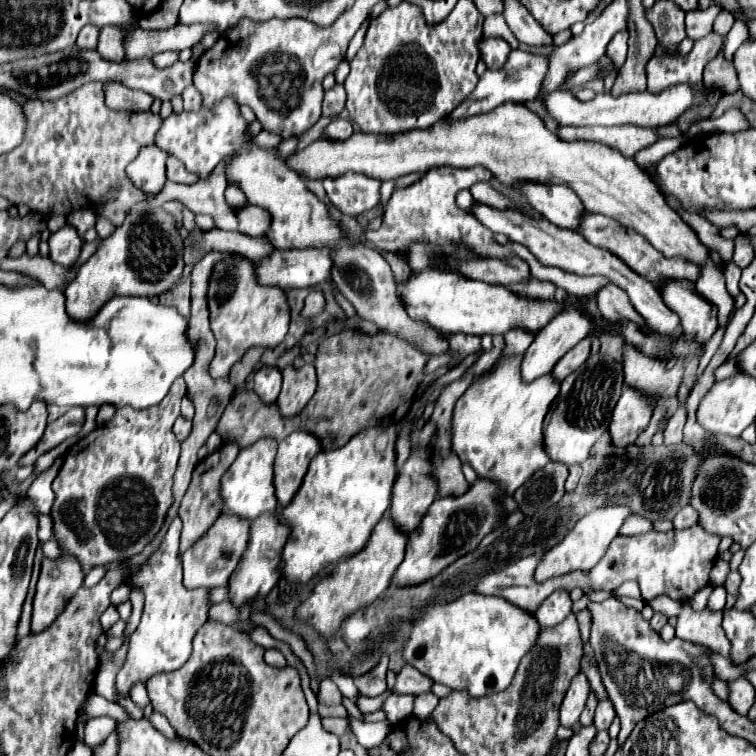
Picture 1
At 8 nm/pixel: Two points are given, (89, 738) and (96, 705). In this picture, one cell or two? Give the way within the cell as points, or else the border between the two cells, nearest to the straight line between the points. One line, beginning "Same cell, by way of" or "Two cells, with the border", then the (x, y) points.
Two cells, with the border (86, 721), (90, 720), (90, 718), (98, 718), (98, 716), (109, 716), (109, 718), (113, 718), (113, 720), (115, 720), (117, 724)

